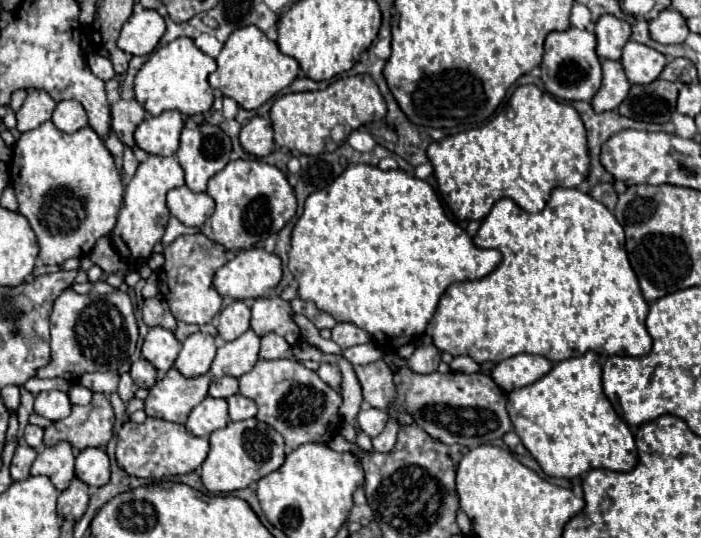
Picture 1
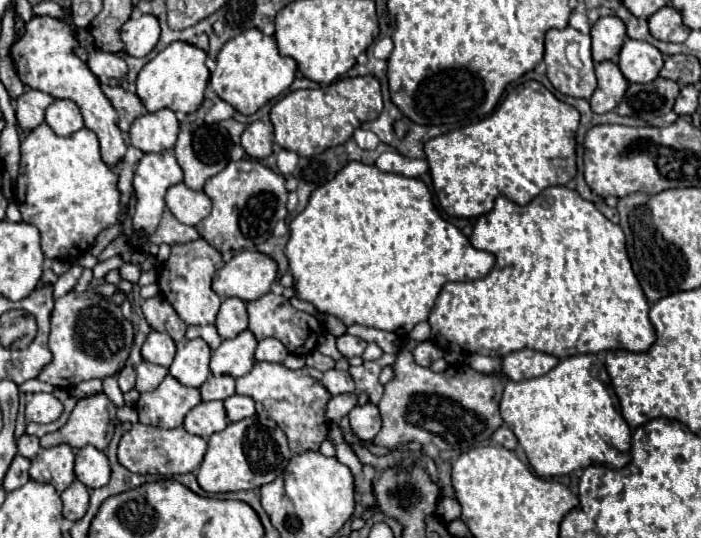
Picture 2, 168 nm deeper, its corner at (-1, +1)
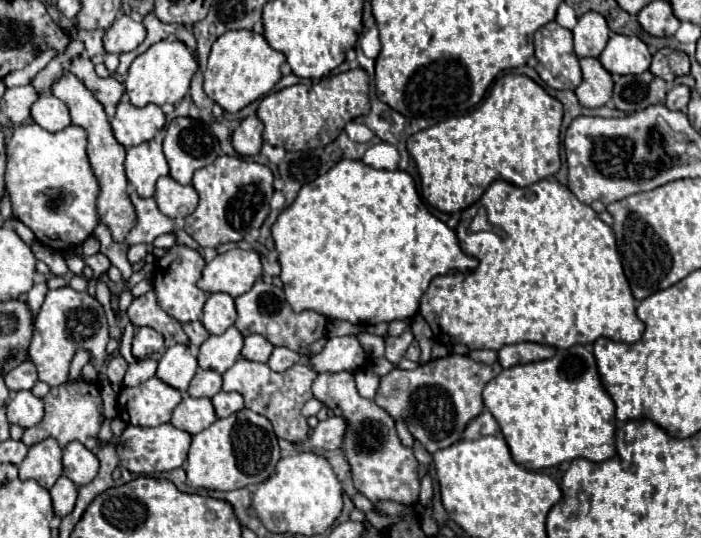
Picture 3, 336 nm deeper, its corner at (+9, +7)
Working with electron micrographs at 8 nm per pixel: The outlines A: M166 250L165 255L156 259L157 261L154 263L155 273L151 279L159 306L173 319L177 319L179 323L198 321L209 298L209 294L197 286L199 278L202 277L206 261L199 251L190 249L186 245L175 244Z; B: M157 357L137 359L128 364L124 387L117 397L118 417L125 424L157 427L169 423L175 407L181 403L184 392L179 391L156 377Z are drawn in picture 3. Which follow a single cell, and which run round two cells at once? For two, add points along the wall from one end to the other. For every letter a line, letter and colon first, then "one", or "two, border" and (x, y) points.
A: one
B: two, border (155, 376), (153, 375), (135, 386), (124, 386)

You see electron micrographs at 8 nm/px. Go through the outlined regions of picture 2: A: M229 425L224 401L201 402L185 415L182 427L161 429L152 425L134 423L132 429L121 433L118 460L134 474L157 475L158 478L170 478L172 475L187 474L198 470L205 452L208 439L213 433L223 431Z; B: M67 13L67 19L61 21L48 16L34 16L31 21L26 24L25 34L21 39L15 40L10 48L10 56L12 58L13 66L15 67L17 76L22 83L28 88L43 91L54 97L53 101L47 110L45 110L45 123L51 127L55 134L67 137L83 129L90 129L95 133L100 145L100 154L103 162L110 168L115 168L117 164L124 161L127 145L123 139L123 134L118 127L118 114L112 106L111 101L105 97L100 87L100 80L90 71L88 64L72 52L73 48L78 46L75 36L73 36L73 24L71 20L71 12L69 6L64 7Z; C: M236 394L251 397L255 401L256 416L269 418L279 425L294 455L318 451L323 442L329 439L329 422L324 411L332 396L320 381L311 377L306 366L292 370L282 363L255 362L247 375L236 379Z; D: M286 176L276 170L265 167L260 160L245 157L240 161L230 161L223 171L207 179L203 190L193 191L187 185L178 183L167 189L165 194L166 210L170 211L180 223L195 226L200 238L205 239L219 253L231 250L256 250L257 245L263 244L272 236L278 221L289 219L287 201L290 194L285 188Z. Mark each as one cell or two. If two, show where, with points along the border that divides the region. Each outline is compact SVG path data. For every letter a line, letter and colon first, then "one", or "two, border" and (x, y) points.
A: two, border (182, 427), (188, 432), (197, 434), (207, 440)
B: two, border (56, 100), (59, 97), (71, 100), (78, 107), (84, 125)
C: one
D: two, border (203, 190), (211, 201), (211, 210), (195, 226)

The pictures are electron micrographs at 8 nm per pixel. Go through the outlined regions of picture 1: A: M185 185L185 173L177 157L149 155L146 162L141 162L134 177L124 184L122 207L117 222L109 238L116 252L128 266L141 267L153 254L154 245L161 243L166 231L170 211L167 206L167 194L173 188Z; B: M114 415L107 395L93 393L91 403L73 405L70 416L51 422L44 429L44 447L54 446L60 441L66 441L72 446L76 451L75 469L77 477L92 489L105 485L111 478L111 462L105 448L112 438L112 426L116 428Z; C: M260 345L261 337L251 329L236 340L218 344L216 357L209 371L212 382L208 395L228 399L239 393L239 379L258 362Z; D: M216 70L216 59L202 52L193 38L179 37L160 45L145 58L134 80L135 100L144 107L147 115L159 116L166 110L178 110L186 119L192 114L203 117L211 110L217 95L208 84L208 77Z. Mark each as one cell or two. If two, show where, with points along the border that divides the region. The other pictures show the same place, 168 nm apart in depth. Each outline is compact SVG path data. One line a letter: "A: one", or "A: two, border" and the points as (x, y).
A: one
B: two, border (104, 449), (91, 446), (79, 449), (76, 452)
C: two, border (212, 378), (226, 374), (239, 378)
D: one

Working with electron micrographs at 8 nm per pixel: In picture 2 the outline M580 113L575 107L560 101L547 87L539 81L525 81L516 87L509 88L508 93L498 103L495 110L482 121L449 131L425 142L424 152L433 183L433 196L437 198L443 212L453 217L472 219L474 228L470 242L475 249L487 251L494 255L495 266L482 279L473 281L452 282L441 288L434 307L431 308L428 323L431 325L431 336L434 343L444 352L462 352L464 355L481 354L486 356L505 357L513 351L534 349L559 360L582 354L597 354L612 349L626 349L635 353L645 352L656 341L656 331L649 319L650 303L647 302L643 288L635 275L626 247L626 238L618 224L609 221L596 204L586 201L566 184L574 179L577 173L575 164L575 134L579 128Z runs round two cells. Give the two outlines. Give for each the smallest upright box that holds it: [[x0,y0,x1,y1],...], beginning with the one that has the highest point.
[[424,81,579,220],[428,185,656,360]]

